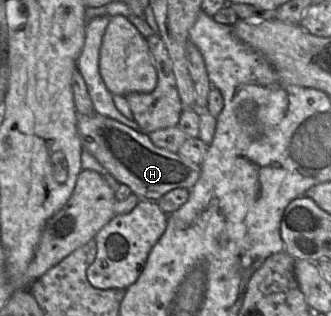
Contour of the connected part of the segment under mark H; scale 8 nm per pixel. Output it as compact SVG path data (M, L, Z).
M98 113L78 115L77 129L82 147L91 153L116 181L127 185L141 200L157 202L171 190L190 190L200 177L201 165L176 152L157 147L146 133L135 131L115 119Z

